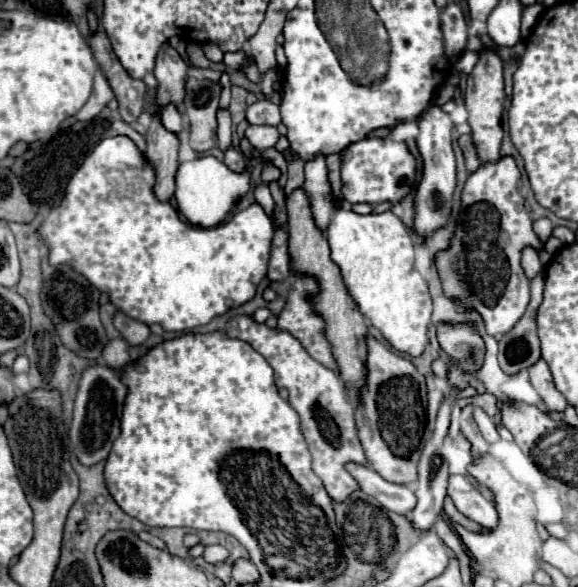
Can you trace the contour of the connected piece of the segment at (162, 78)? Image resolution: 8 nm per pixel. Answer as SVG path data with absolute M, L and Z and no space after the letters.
M165 43L155 59L155 79L157 79L157 91L155 91L155 105L165 107L167 103L175 105L177 109L183 103L185 95L185 79L187 79L189 65L181 59L181 55Z

